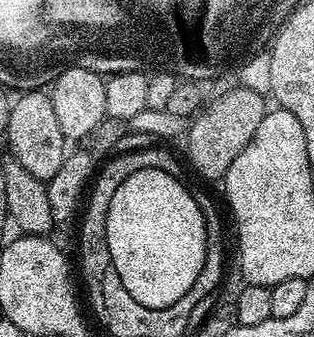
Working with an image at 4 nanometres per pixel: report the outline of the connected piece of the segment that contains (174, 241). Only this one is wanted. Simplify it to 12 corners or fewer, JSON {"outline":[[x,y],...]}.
{"outline":[[170,169],[136,171],[108,203],[128,295],[179,301],[206,258],[204,215]]}

